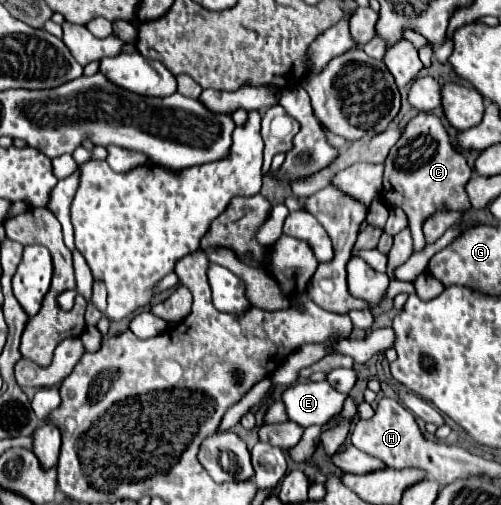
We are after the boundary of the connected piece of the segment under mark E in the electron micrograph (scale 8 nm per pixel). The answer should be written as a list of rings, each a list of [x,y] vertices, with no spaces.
[[[298,381],[282,393],[290,421],[310,427],[324,425],[342,411],[346,395],[330,387],[328,381]]]

